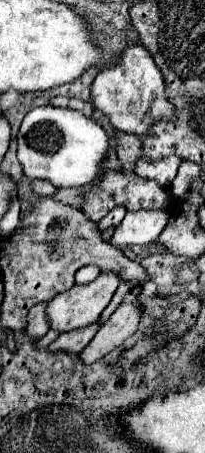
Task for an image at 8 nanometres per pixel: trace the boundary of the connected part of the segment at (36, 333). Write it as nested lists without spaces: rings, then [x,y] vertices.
[[[42,304],[42,306],[34,306],[32,310],[30,310],[30,314],[28,314],[28,326],[26,326],[26,334],[28,334],[28,338],[30,340],[40,340],[48,330],[50,330],[50,326],[48,326],[48,322],[46,322],[46,308],[44,308],[46,304]]]

